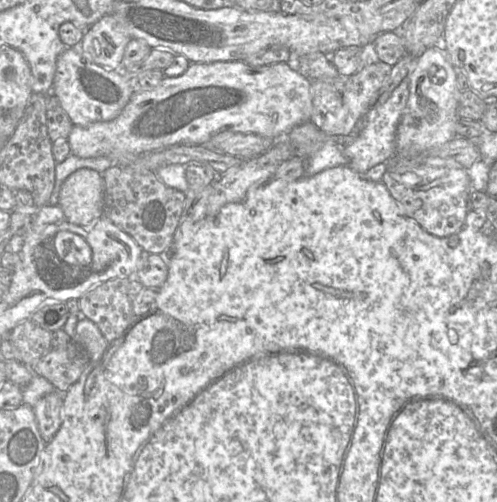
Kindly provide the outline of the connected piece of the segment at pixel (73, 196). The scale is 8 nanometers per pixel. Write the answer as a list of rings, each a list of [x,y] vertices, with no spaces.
[[[82,168],[72,173],[61,186],[59,206],[65,219],[76,225],[91,225],[103,217],[102,175],[89,168]]]

